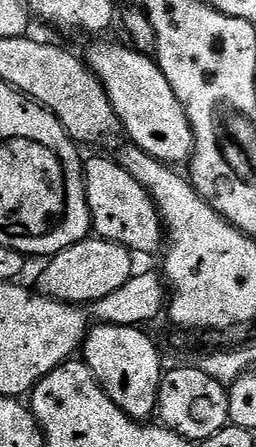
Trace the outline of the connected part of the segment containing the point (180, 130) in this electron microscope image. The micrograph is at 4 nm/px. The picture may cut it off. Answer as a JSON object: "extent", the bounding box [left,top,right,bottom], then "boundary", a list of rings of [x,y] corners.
{"extent":[86,44,192,166],"boundary":[[[92,44],[88,48],[86,63],[92,73],[100,79],[110,102],[114,106],[114,114],[118,114],[123,135],[136,147],[141,148],[146,154],[158,158],[169,166],[180,166],[192,155],[192,127],[188,121],[186,110],[182,102],[174,94],[170,82],[166,82],[166,74],[162,74],[159,64],[150,56],[143,56],[136,49],[124,44]]]}

